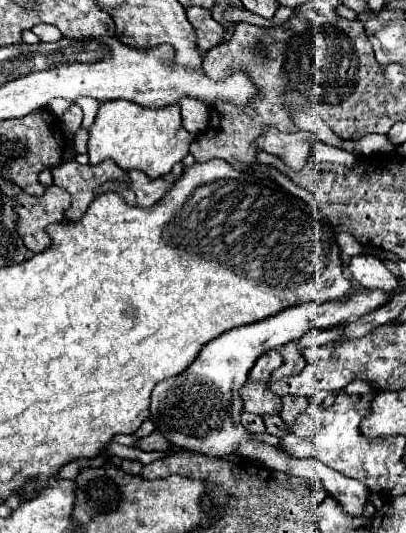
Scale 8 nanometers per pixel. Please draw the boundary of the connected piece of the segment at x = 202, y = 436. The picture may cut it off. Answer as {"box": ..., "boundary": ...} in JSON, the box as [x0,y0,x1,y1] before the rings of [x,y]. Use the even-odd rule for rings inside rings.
{"box":[151,291,389,517],"boundary":[[[353,291],[351,299],[345,303],[305,303],[289,307],[275,317],[269,317],[269,321],[257,321],[253,325],[243,325],[237,329],[231,329],[229,333],[223,333],[217,337],[217,341],[211,341],[201,349],[201,357],[185,369],[185,373],[179,373],[177,377],[169,377],[165,381],[159,381],[151,393],[151,421],[155,423],[155,431],[159,431],[173,447],[201,453],[209,457],[225,457],[225,455],[237,455],[251,461],[257,461],[261,467],[277,469],[289,475],[297,475],[303,479],[311,479],[323,485],[323,489],[347,511],[349,515],[363,517],[365,513],[365,501],[369,497],[369,491],[361,481],[355,481],[351,477],[345,477],[317,459],[293,459],[287,453],[283,453],[277,447],[271,447],[255,435],[251,435],[241,425],[241,413],[243,413],[243,401],[239,395],[239,389],[245,385],[249,377],[249,369],[269,349],[277,349],[289,341],[301,339],[311,329],[331,329],[337,327],[341,321],[357,321],[359,317],[375,311],[385,301],[389,301],[389,293],[385,291]]]}

